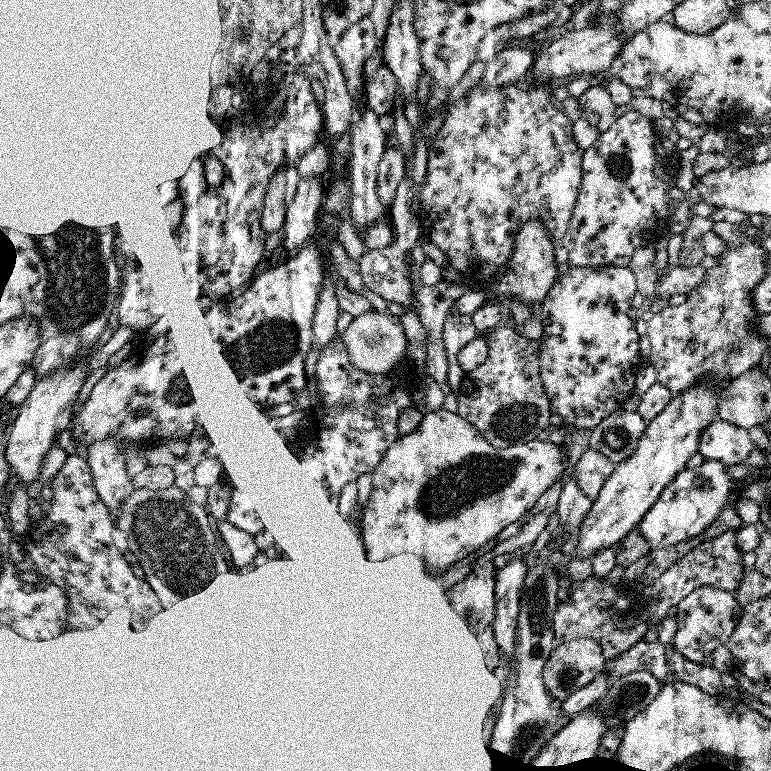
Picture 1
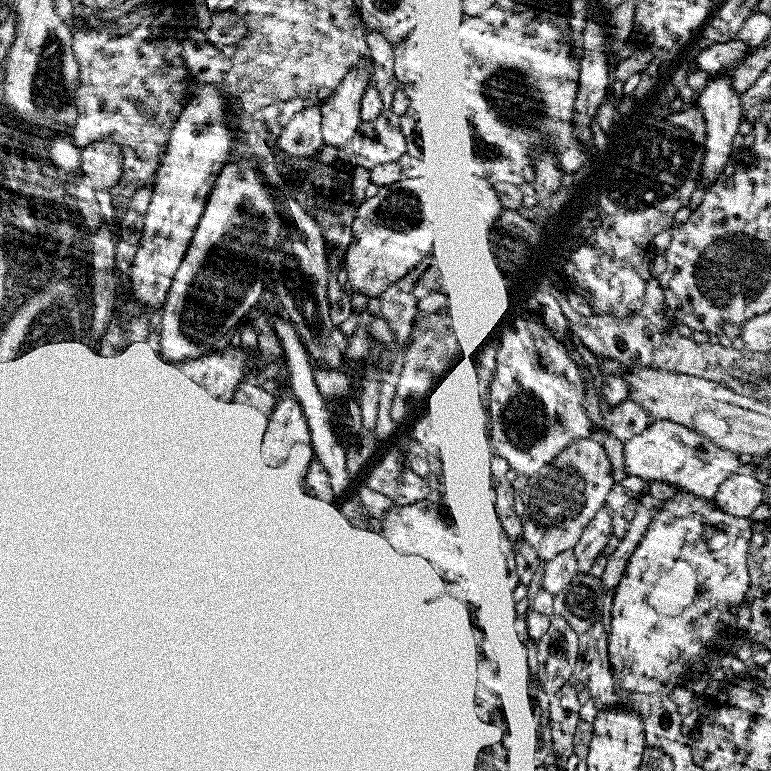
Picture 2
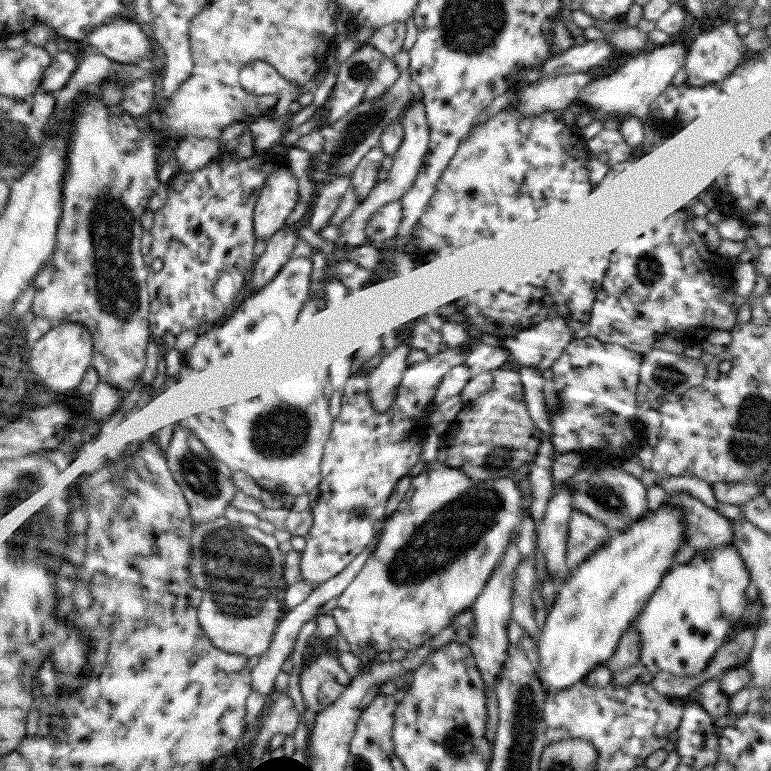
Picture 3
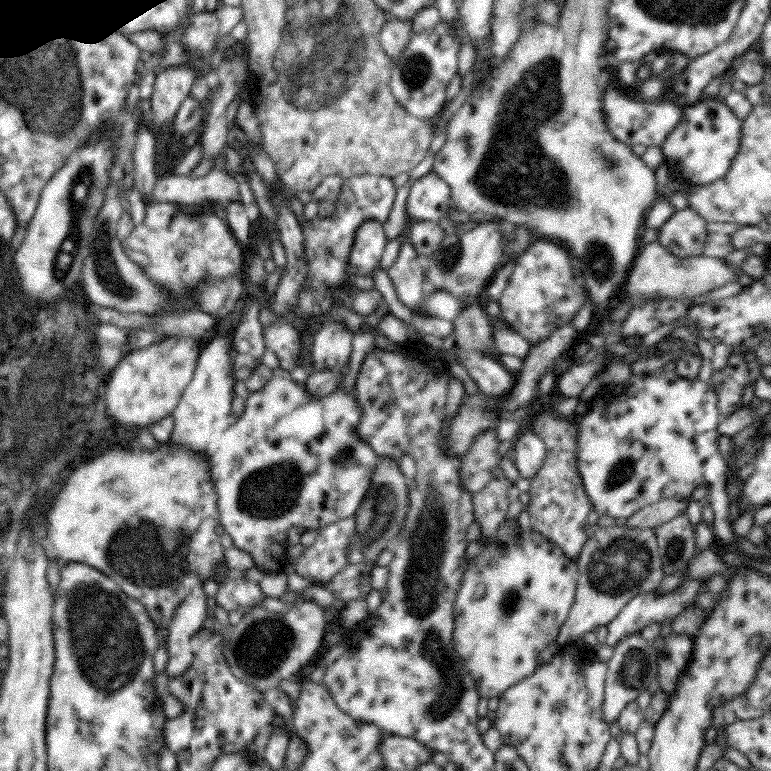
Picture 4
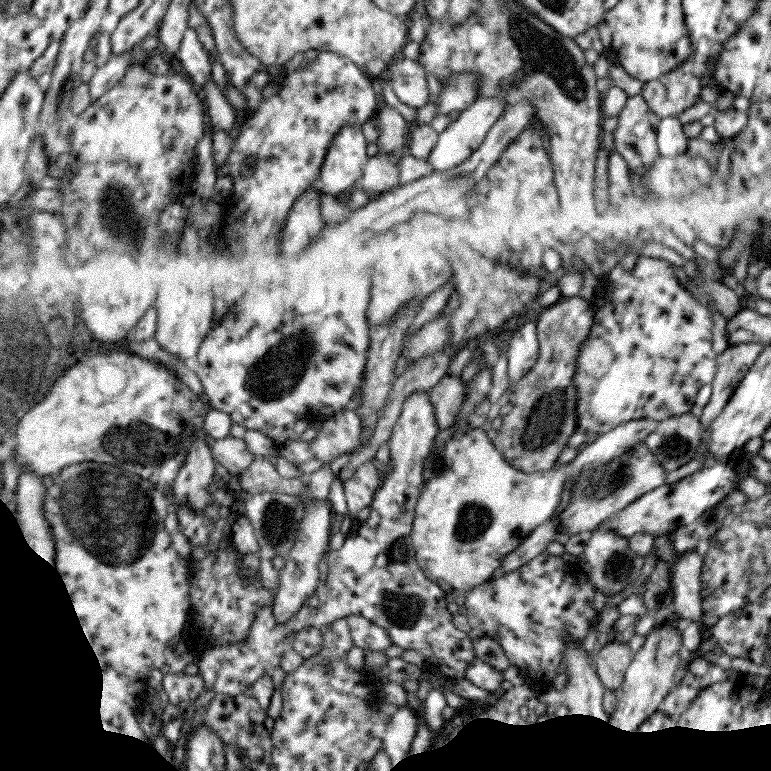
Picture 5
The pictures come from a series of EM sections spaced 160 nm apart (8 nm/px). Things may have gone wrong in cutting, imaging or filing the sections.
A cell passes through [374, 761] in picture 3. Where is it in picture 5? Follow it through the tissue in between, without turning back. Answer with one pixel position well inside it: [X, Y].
[478, 673]

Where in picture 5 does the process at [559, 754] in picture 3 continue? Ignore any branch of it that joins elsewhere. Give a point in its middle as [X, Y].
[611, 662]

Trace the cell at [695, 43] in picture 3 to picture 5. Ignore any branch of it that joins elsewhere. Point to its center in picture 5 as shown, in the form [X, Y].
[714, 8]

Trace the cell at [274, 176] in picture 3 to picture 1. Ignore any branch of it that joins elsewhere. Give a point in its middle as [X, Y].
[279, 193]

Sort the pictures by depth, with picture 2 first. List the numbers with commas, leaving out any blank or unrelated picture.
2, 4, 5, 1, 3

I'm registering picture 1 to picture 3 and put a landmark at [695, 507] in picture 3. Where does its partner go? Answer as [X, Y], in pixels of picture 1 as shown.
[691, 422]

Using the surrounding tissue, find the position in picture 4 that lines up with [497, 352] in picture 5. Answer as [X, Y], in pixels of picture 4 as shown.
[501, 449]

